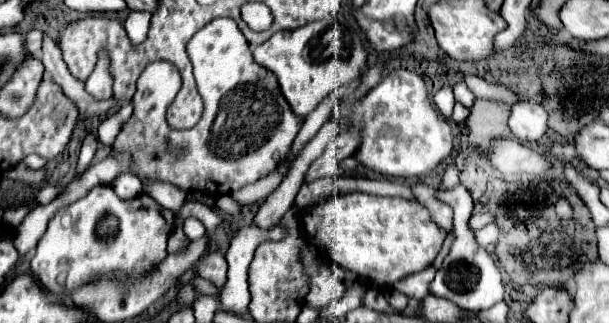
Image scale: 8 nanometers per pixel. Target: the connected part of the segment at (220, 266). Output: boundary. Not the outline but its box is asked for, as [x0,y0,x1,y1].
[194,249,228,289]

